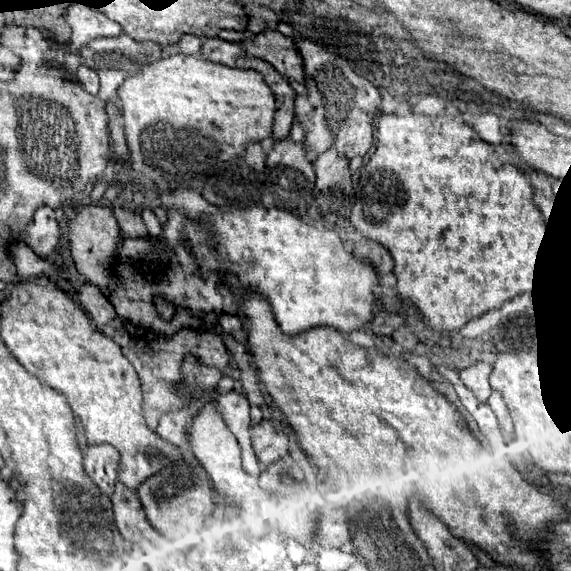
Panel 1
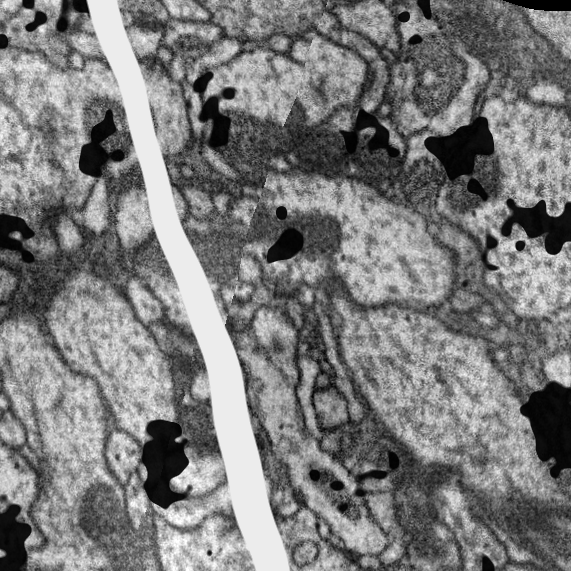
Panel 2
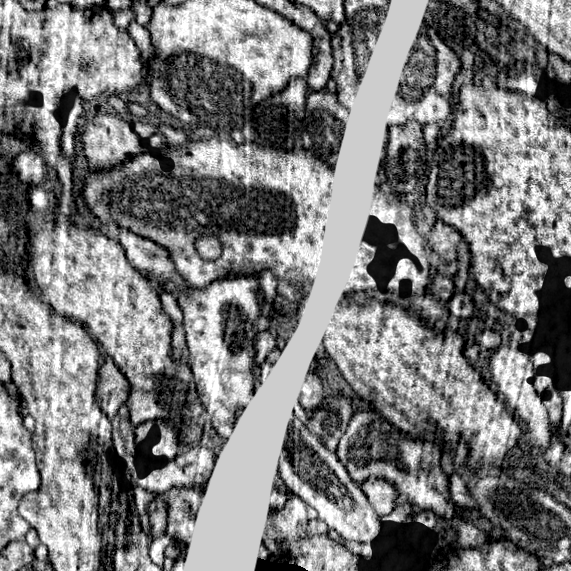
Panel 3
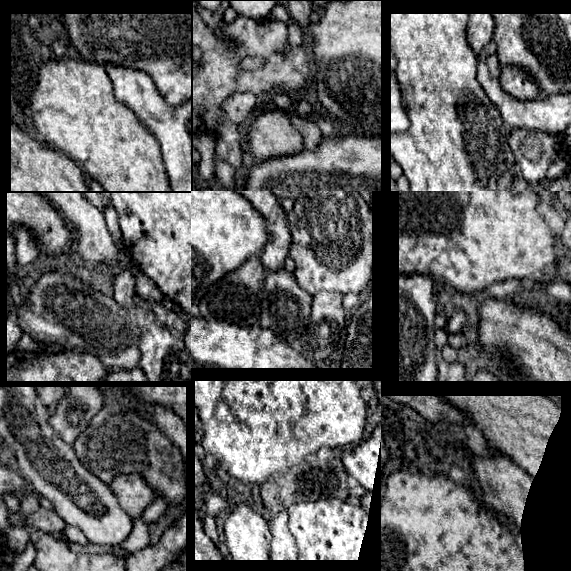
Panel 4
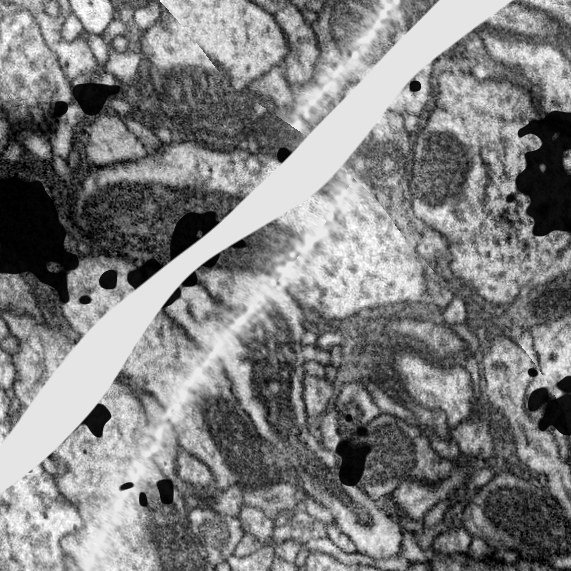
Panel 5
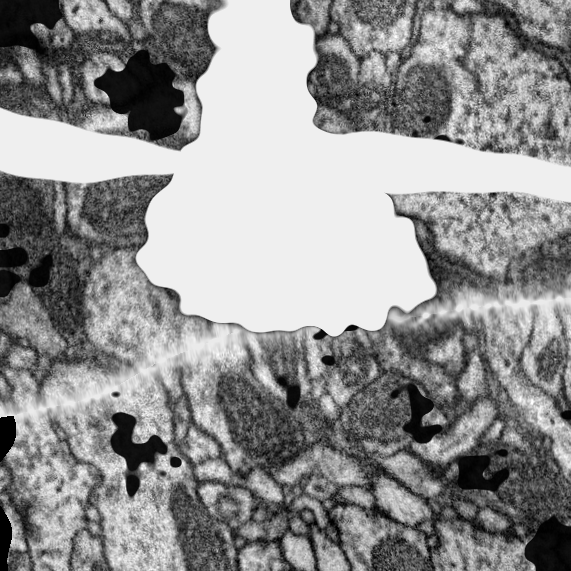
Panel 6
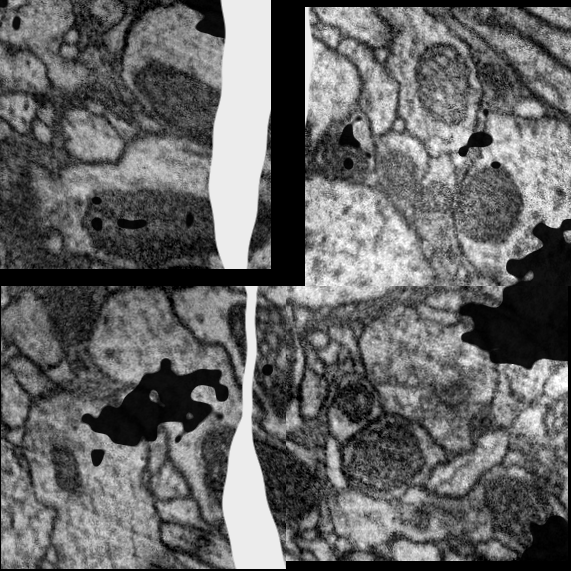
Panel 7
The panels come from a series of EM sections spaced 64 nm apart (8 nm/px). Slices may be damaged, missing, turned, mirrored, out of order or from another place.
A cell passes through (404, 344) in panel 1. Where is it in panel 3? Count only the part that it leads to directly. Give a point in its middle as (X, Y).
(462, 306)

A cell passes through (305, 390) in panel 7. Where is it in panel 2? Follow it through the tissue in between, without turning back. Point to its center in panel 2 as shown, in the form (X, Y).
(332, 408)

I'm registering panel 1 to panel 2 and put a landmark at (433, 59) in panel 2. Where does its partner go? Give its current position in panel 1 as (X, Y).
(328, 83)

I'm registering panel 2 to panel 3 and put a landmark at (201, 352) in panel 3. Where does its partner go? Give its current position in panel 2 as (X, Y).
(253, 375)

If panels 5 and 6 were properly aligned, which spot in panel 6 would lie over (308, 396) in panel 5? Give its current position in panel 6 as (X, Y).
(312, 360)

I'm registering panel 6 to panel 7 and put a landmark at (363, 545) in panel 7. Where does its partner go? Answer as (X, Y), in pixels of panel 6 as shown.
(357, 496)

